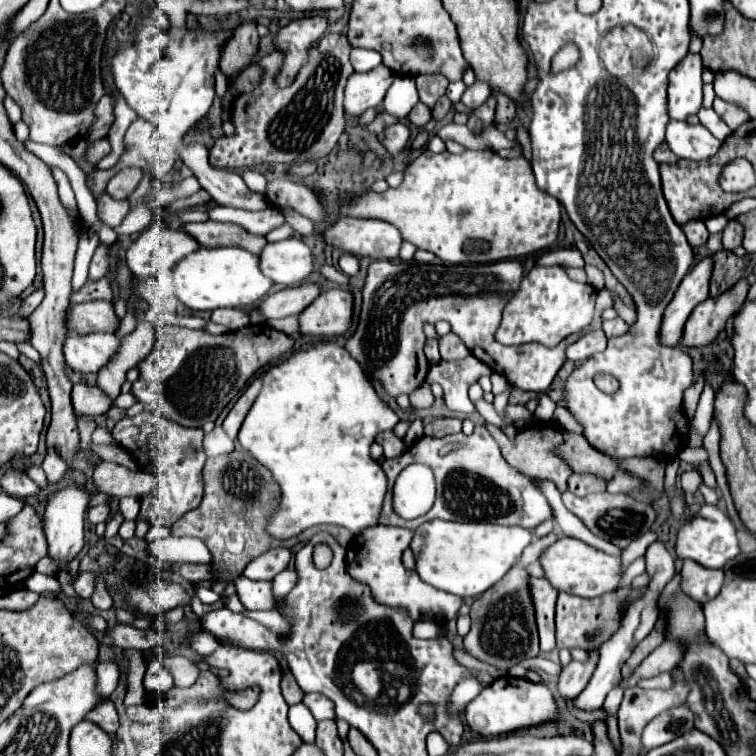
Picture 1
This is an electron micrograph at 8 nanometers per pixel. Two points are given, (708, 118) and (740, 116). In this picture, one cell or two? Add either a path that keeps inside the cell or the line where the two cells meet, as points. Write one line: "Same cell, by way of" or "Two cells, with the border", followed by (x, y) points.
Two cells, with the border (713, 108), (714, 111), (716, 111), (716, 113), (724, 120), (724, 123), (726, 123), (726, 125), (728, 125), (728, 127), (733, 132)

